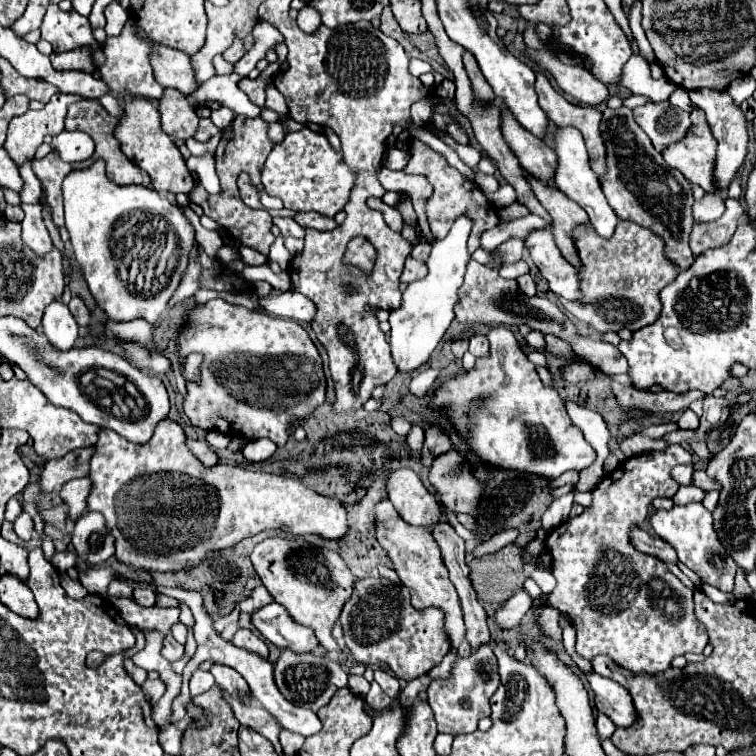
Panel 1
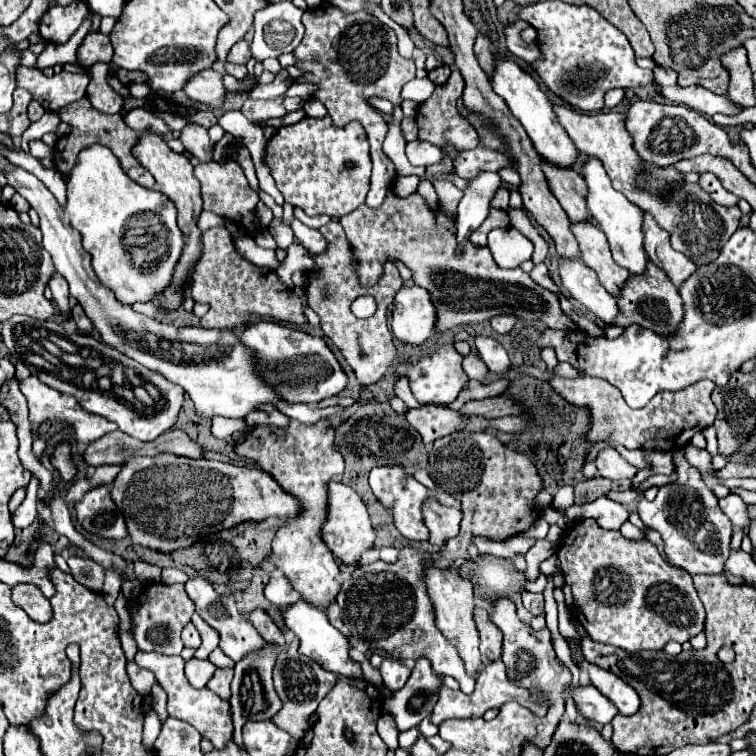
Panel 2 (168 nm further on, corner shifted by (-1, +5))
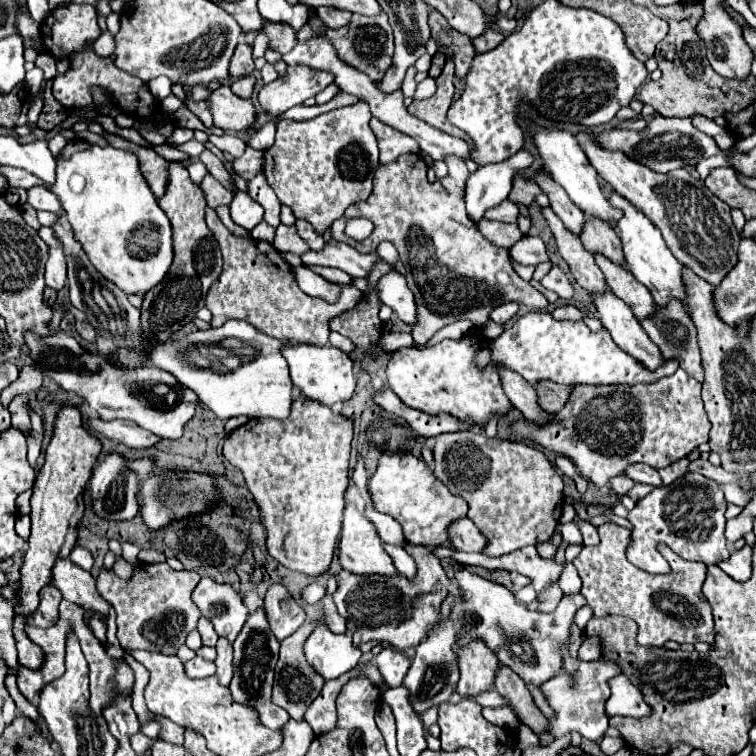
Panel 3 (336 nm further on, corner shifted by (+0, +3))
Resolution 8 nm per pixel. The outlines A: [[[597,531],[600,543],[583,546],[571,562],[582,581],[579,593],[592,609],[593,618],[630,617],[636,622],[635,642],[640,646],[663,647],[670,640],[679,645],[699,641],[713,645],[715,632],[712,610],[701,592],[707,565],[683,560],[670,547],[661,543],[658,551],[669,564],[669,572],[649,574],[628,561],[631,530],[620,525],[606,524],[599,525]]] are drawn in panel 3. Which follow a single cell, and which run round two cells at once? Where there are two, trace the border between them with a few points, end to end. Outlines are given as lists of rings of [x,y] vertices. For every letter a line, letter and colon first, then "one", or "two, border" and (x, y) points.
A: one

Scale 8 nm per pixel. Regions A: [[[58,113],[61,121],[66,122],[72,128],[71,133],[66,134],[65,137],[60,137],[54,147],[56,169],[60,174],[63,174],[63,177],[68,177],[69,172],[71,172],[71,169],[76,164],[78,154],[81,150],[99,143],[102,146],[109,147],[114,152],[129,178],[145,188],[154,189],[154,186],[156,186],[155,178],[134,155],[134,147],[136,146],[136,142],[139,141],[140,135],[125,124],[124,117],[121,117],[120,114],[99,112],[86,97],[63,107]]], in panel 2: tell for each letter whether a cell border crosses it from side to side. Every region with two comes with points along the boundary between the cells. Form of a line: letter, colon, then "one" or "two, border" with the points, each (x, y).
A: one

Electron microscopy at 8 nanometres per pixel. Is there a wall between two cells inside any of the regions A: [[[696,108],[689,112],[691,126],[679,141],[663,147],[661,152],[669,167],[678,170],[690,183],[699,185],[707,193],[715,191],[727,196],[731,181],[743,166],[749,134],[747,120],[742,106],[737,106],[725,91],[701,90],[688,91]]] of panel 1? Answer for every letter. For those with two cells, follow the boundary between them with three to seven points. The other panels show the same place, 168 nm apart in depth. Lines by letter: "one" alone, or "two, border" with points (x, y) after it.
A: two, border (696, 106), (703, 110), (716, 142), (713, 166), (710, 170), (713, 189)

